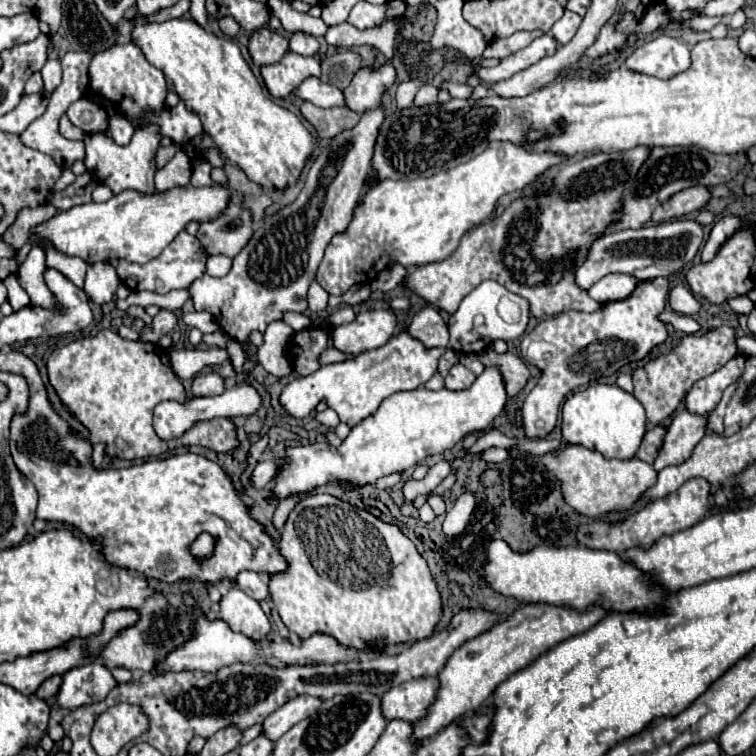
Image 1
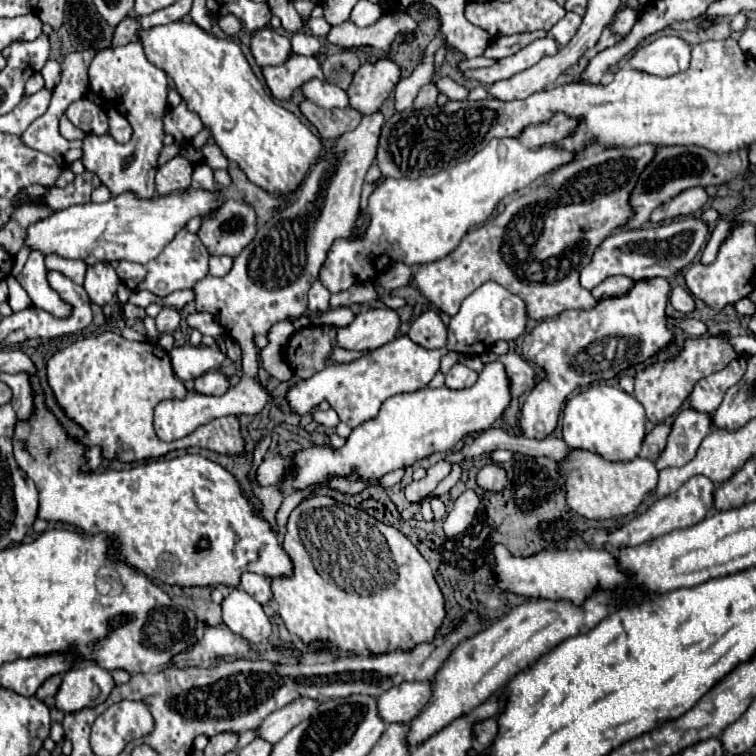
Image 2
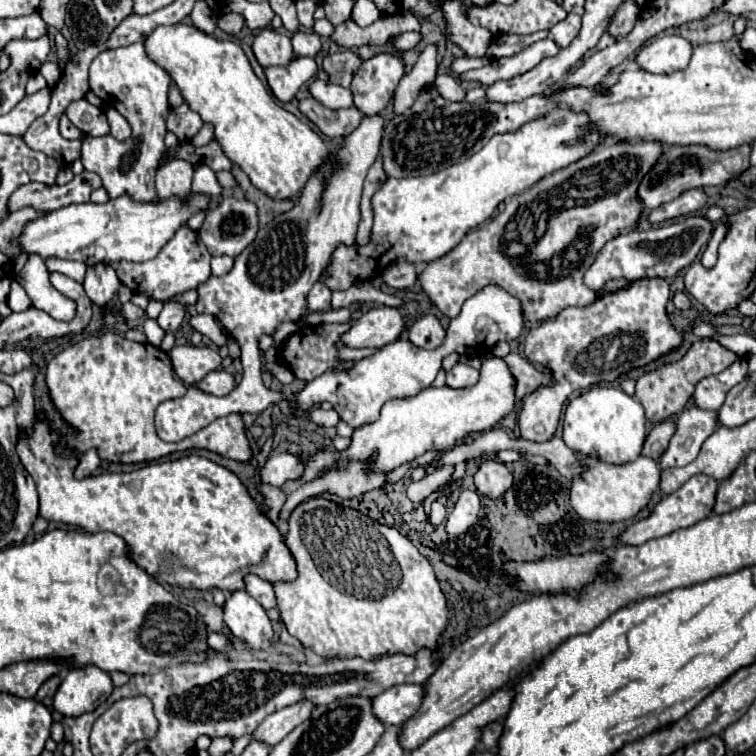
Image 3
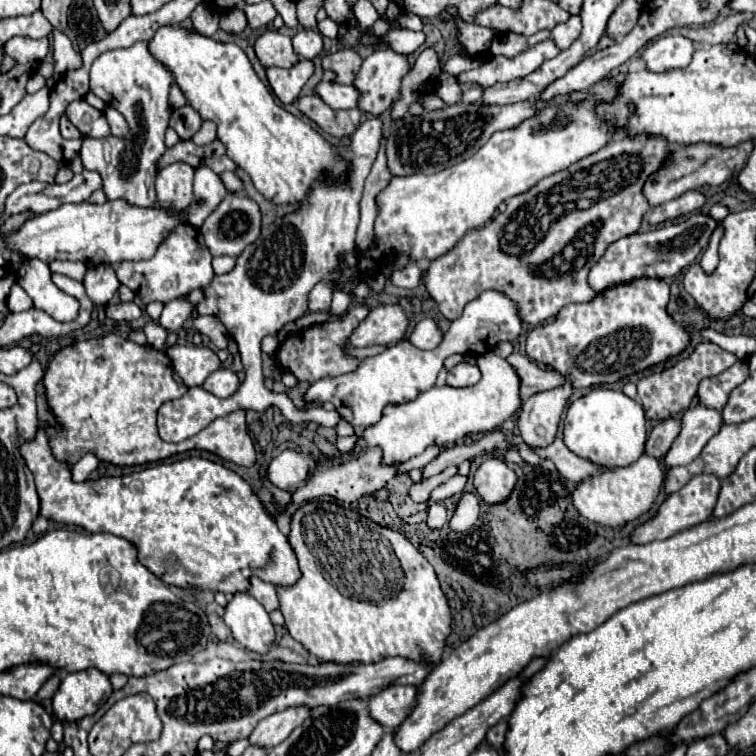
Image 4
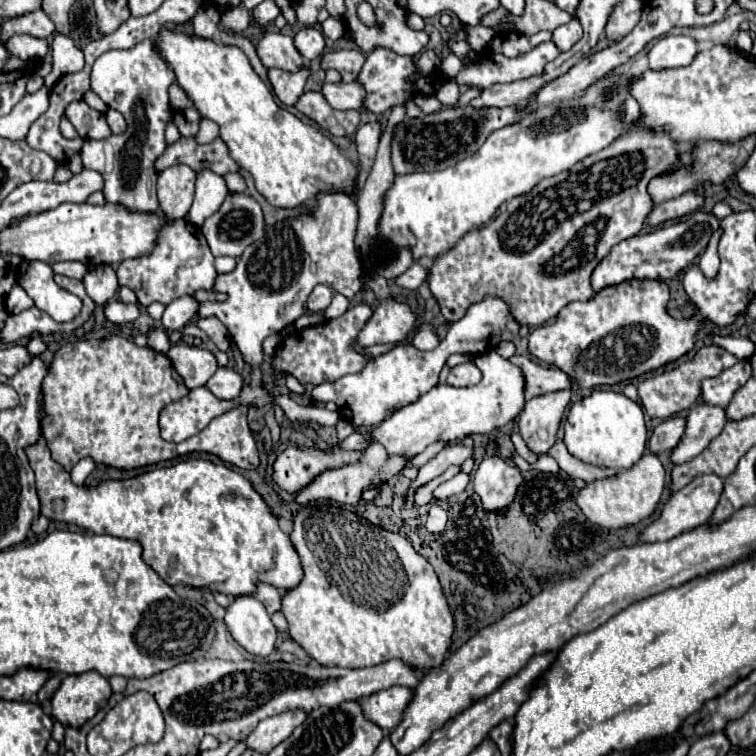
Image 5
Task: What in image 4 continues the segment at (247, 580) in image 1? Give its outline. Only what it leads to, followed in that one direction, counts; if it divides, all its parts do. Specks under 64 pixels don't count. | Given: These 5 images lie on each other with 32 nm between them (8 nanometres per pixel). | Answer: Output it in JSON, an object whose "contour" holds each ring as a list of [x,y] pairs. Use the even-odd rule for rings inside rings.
{"contour":[[[252,576],[252,584],[248,588],[248,594],[252,594],[268,612],[278,608],[278,596],[276,596],[276,588],[274,584],[268,584],[264,580],[256,580]]]}

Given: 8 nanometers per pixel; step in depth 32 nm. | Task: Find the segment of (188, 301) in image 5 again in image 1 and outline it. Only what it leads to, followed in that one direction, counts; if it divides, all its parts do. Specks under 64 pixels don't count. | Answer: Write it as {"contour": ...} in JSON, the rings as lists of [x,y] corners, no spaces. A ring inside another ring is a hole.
{"contour":[[[160,310],[154,318],[152,318],[152,324],[150,326],[144,326],[140,330],[140,340],[144,342],[152,342],[152,344],[158,344],[158,340],[166,334],[170,334],[176,326],[176,314],[172,314],[170,310]]]}

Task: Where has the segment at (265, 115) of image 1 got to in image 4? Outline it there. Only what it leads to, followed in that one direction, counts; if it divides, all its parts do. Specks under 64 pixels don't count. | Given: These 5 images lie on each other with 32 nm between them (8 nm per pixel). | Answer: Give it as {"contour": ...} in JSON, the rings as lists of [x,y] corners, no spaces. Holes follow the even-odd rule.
{"contour":[[[162,26],[148,42],[148,50],[162,66],[172,72],[188,104],[202,116],[202,120],[210,120],[216,124],[218,140],[224,144],[228,158],[234,160],[236,166],[240,166],[244,172],[248,172],[256,190],[274,204],[296,204],[304,200],[310,184],[316,178],[324,176],[324,172],[328,172],[332,178],[348,172],[348,162],[338,152],[334,152],[330,144],[318,132],[314,132],[312,126],[304,124],[300,118],[276,104],[274,96],[256,76],[250,60],[238,44],[216,42],[208,36],[198,34],[196,30],[188,30],[182,26]]]}

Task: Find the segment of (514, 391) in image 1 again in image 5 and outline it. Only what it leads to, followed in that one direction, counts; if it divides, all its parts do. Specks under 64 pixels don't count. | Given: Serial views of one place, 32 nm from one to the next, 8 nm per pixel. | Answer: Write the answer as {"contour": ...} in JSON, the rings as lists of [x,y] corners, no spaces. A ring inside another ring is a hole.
{"contour":[[[518,354],[510,356],[510,360],[524,372],[524,398],[526,400],[546,394],[546,392],[572,388],[570,378],[558,368],[542,368],[536,362],[532,362],[530,358],[518,356]]]}

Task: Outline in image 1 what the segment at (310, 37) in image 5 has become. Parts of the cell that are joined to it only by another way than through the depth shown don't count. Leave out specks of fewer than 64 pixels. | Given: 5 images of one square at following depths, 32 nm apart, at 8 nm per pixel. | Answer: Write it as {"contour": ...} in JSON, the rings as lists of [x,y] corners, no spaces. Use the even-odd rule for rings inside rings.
{"contour":[[[296,32],[290,38],[290,50],[300,54],[300,56],[314,56],[318,52],[318,48],[320,48],[318,40],[314,36],[310,36],[310,34]]]}

